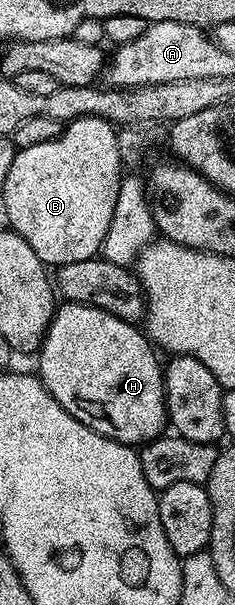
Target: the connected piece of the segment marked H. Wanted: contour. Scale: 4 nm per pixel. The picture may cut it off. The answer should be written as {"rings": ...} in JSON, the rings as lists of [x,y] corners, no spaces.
{"rings":[[[66,302],[50,319],[50,328],[36,353],[36,372],[48,394],[52,394],[52,398],[56,398],[56,402],[60,402],[60,406],[72,414],[72,418],[84,422],[84,426],[104,438],[141,446],[150,440],[157,440],[168,428],[164,364],[158,361],[157,355],[159,353],[145,331],[131,321],[121,320],[116,318],[116,314],[108,314],[87,304]]]}

